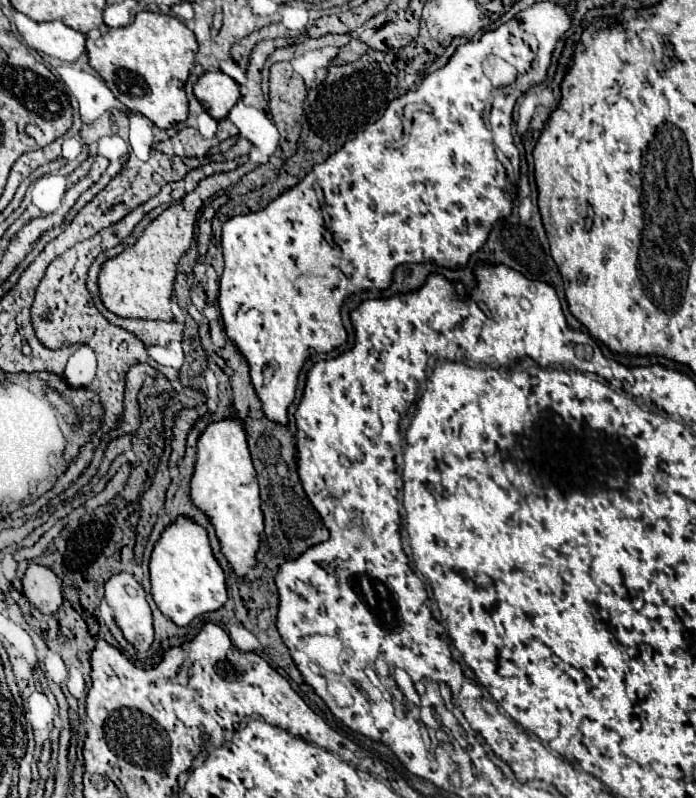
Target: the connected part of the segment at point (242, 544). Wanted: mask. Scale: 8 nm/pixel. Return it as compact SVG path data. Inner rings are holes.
M237 418L215 422L201 434L189 496L195 508L213 524L221 552L237 578L245 578L255 568L255 556L263 532L263 510L257 474L247 448L247 436Z

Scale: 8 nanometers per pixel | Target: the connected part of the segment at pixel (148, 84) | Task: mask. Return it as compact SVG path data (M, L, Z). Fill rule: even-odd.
M139 12L135 20L123 28L113 28L107 34L99 38L87 38L85 42L87 58L91 68L103 78L107 88L115 94L115 98L131 112L147 116L157 128L169 130L177 126L179 122L187 120L187 96L185 96L185 82L189 78L189 70L195 64L197 54L197 42L195 34L177 18L165 16L165 14L153 14L153 12Z

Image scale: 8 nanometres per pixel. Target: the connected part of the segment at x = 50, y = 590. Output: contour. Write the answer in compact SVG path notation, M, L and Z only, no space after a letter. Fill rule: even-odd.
M29 564L23 578L23 588L29 602L43 614L57 612L63 602L59 578L45 566Z

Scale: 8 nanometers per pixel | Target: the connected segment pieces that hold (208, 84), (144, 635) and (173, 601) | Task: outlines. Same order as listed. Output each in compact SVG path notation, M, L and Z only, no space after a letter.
M219 70L205 72L193 84L193 94L205 108L205 112L211 114L215 120L223 120L241 96L239 84Z
M115 574L105 584L105 600L113 610L115 622L121 628L125 640L137 652L147 652L153 644L155 632L143 586L133 578L133 574Z
M177 518L161 536L153 548L151 562L151 594L163 616L177 626L189 626L197 616L219 610L227 602L225 574L217 564L205 528L197 526L189 518Z

